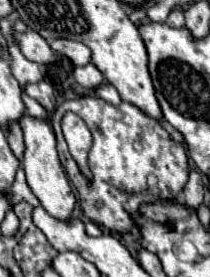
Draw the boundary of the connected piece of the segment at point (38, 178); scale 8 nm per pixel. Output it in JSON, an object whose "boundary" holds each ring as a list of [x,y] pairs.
{"boundary":[[[23,115],[19,119],[19,125],[23,129],[23,137],[25,137],[25,153],[23,153],[23,169],[27,175],[27,183],[31,187],[31,191],[35,193],[35,197],[41,201],[41,205],[57,219],[69,219],[71,211],[75,207],[75,195],[71,191],[67,173],[59,161],[57,155],[57,139],[53,133],[53,127],[47,119],[41,117],[31,117],[31,115]]]}

